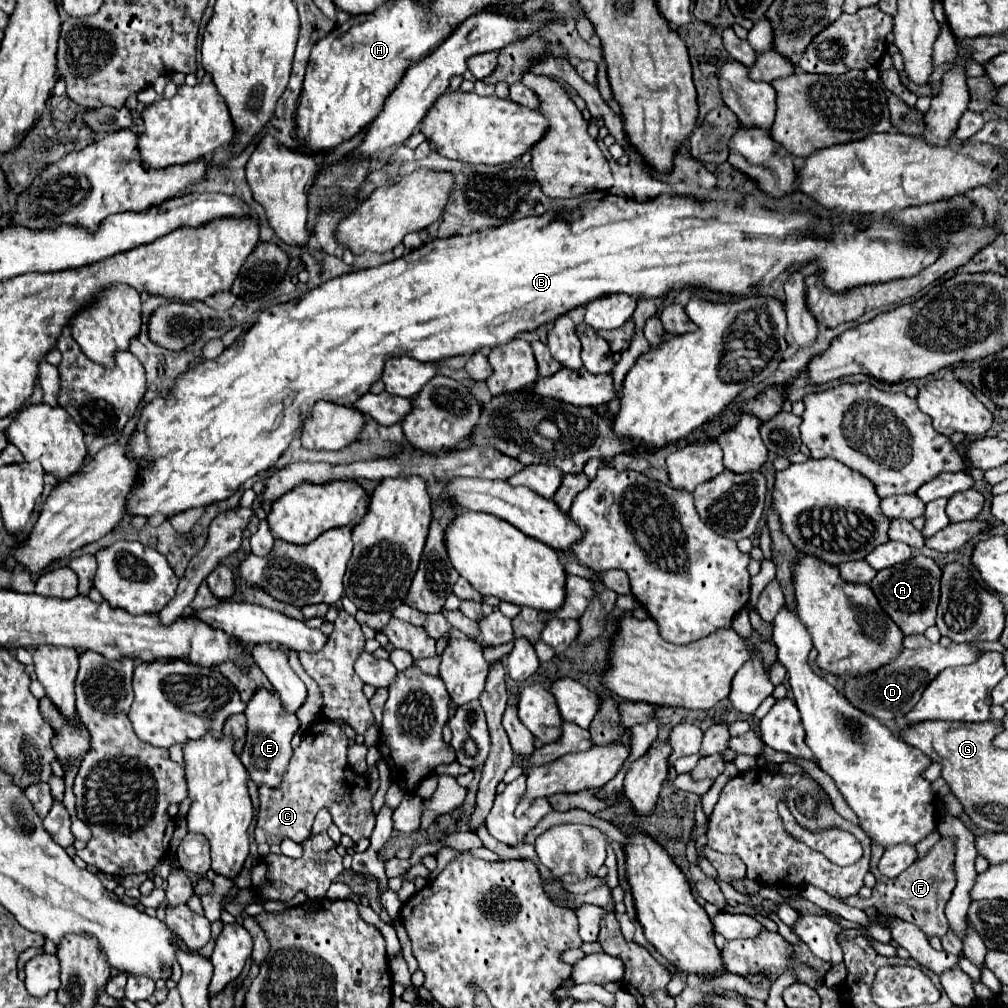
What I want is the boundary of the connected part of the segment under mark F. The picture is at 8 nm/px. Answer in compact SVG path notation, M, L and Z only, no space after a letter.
M942 836L922 860L916 860L906 872L902 872L896 878L880 876L878 870L870 868L870 872L876 876L876 886L872 888L872 896L868 898L870 906L878 908L878 912L896 914L898 918L916 924L920 930L924 930L926 936L942 938L948 932L948 920L944 916L944 906L956 886L954 856L956 856L954 838Z

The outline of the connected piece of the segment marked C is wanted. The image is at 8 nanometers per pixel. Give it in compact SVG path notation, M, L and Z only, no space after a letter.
M322 718L304 732L300 746L294 748L288 772L284 774L284 784L280 784L280 788L258 786L260 814L254 830L256 842L280 844L284 838L298 844L304 842L310 836L316 812L322 808L332 814L332 820L342 834L350 836L354 842L371 837L376 814L372 810L373 796L368 788L368 778L352 770L346 758L346 748L346 734L336 722Z

